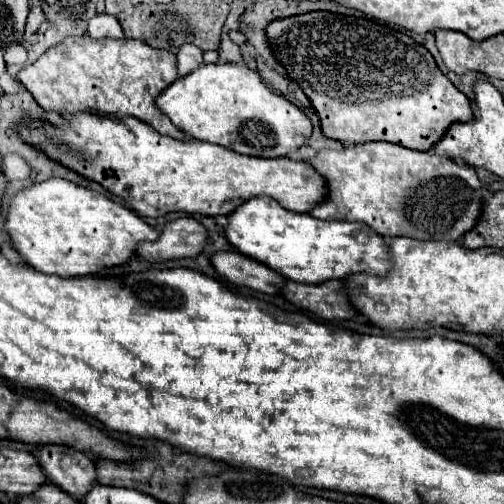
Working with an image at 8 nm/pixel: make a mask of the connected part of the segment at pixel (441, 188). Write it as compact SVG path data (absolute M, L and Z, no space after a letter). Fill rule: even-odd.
M365 142L365 144L353 144L347 146L343 150L321 150L317 152L317 156L305 160L315 172L319 172L325 178L325 188L327 188L327 196L323 202L319 202L313 210L309 210L309 214L313 218L321 218L321 220L349 220L349 222L365 222L367 226L371 226L379 236L409 236L409 238L417 238L417 240L459 240L465 232L469 232L473 228L473 224L477 222L477 214L481 214L481 204L483 204L483 182L477 178L475 168L471 166L457 166L453 160L445 158L445 156L437 156L437 154L429 154L429 152L419 152L419 150L409 150L403 148L399 144L391 144L391 142Z

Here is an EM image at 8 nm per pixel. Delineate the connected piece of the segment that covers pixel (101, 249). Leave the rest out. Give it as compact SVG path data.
M49 178L11 196L5 230L29 266L55 276L87 276L105 266L119 266L135 252L137 242L157 238L157 230L123 204L61 178Z

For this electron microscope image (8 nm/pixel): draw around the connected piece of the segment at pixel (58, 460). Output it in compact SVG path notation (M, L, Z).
M45 444L37 450L37 460L47 480L77 500L81 500L95 482L93 458L71 446Z

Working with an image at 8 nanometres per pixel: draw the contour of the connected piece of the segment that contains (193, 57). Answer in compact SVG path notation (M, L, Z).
M185 44L181 46L181 50L177 52L177 74L185 76L189 72L193 72L197 66L203 64L203 50L199 50L193 44Z

